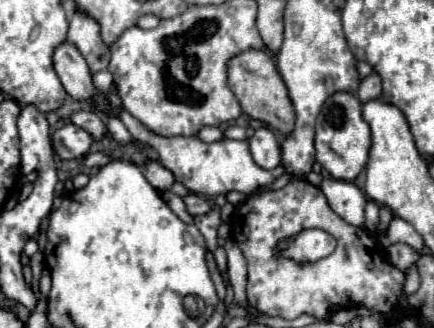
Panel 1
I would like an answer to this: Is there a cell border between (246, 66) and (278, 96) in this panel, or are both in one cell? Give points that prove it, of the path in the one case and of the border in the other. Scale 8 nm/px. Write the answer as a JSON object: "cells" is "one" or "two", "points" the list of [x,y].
{"cells":"one","points":[[259,63]]}

